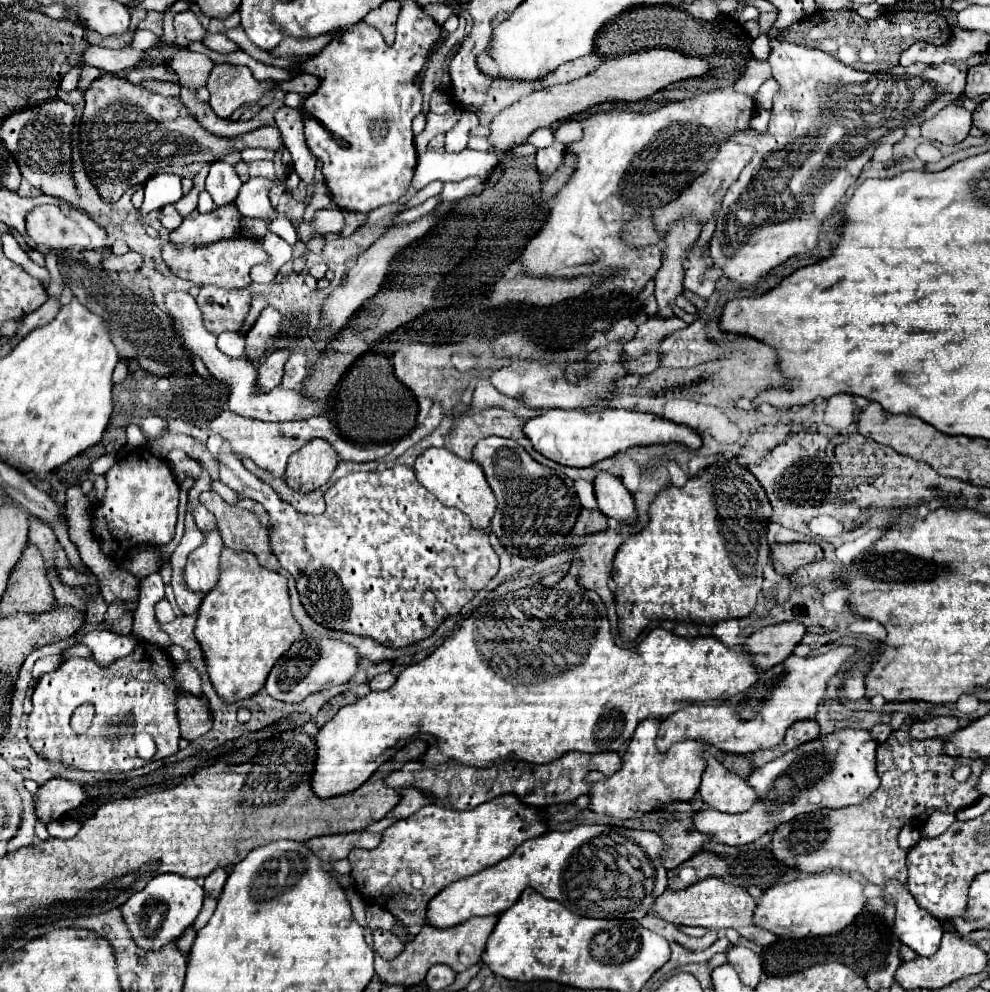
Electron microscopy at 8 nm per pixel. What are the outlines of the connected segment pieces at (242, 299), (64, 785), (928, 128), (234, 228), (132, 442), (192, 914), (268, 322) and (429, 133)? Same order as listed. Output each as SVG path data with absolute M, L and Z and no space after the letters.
M202 286L200 294L196 298L196 304L202 312L202 322L204 322L206 330L212 332L214 336L218 336L222 332L240 332L242 324L248 316L248 310L250 310L250 298L252 298L250 286L242 288L242 290L224 290L218 286Z
M48 780L40 786L40 790L34 794L34 808L36 816L42 824L48 824L52 820L58 820L68 810L78 808L86 798L84 786L68 780Z
M948 106L936 118L930 118L922 124L922 136L942 144L962 142L972 126L972 114L962 106Z
M228 204L216 208L210 214L202 214L196 210L188 214L180 224L180 228L170 232L170 244L176 248L182 248L184 244L200 248L238 236L240 236L238 210L234 204Z
M130 424L130 426L126 428L126 436L128 436L128 446L130 446L130 448L136 448L136 446L138 446L138 440L146 440L144 434L142 434L142 430L140 430L136 424Z
M178 874L154 876L148 886L134 896L130 896L122 906L122 918L134 938L136 946L142 950L162 950L168 942L178 940L186 928L190 928L202 908L204 890L194 878L184 878Z
M266 308L258 316L254 328L246 334L246 356L250 360L260 360L268 354L270 346L274 344L278 332L280 332L280 312L276 308Z
M452 110L452 112L446 112L446 114L434 114L434 112L430 112L428 114L428 124L426 124L423 132L414 139L417 152L422 153L426 151L430 140L436 134L448 132L452 128L452 124L456 124L458 118L460 118L458 110Z

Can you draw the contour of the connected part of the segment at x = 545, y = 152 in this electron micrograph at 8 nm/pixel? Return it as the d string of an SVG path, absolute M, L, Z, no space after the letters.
M560 142L550 144L548 148L542 148L536 152L536 168L542 176L550 176L564 160L564 150L566 146Z

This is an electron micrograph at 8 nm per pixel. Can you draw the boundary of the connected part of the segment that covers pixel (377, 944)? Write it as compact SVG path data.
M374 930L374 950L380 954L384 960L394 960L404 948L404 942L392 934L392 932L380 932Z

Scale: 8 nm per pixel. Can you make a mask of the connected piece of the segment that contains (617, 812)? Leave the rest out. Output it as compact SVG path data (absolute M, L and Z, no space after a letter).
M644 720L636 728L634 738L622 756L622 768L614 776L605 776L598 771L589 772L586 781L590 783L590 810L596 814L614 816L620 820L634 818L636 814L646 814L672 802L690 802L700 786L700 776L706 770L706 760L700 756L706 744L700 742L680 742L670 748L670 752L660 754L654 748L656 732L660 720Z

